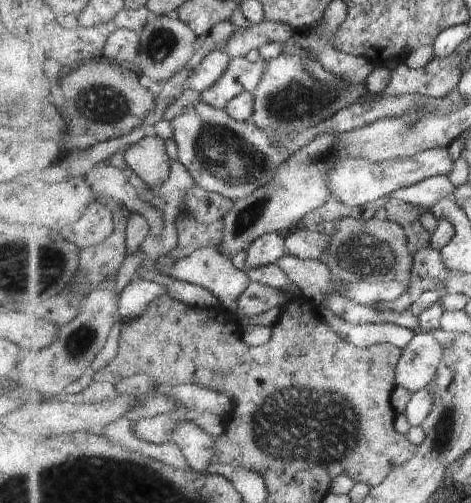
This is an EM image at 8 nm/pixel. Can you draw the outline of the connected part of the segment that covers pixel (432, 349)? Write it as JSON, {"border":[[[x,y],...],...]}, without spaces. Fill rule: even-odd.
{"border":[[[419,333],[404,350],[403,361],[398,363],[397,383],[418,394],[428,388],[437,375],[444,356],[441,342],[432,333]]]}

